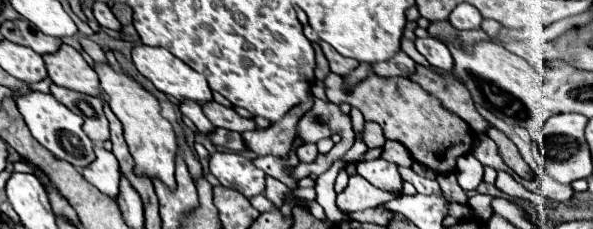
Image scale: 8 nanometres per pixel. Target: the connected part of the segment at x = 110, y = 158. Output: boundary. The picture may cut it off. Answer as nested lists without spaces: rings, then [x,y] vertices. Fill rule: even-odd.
[[[96,145],[96,161],[92,165],[88,165],[82,175],[94,185],[98,187],[102,193],[106,193],[108,197],[114,197],[114,201],[118,199],[120,193],[120,167],[116,157],[106,151],[104,147]]]

